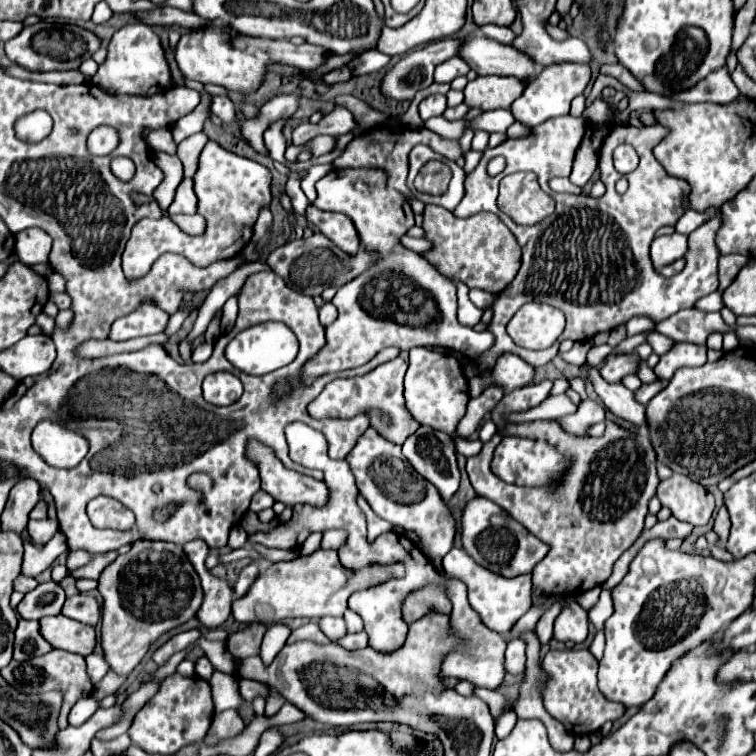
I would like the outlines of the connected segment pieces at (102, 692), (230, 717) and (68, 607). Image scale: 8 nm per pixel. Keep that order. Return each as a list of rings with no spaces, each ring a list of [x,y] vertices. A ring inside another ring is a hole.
[[[109,671],[109,673],[95,685],[93,697],[95,697],[95,699],[103,699],[103,697],[107,697],[107,695],[113,695],[113,693],[121,687],[123,681],[125,681],[125,677],[121,677],[121,675]]]
[[[227,709],[223,713],[215,713],[213,723],[211,723],[209,739],[205,739],[205,741],[207,741],[207,745],[215,745],[221,739],[235,737],[237,733],[243,731],[243,727],[245,727],[245,723],[243,723],[243,719],[239,717],[239,713],[235,709]]]
[[[77,593],[65,601],[63,615],[87,625],[97,625],[101,619],[101,607],[95,597],[87,593]]]

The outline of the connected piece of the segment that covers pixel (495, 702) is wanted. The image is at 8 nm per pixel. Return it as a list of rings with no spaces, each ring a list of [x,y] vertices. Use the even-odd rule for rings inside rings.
[[[475,687],[473,695],[475,695],[475,697],[479,697],[479,699],[483,699],[483,701],[489,705],[489,709],[491,709],[493,717],[497,717],[499,713],[503,713],[503,709],[511,707],[511,703],[513,703],[513,701],[511,701],[511,699],[507,699],[505,695],[497,693],[497,691],[483,689],[483,687]]]

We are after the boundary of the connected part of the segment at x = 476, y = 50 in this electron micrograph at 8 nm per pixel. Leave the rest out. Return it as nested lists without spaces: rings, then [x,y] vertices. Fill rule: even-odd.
[[[475,35],[463,43],[459,57],[477,71],[477,75],[511,75],[523,83],[535,79],[535,63],[513,49],[511,45],[501,45],[485,35]]]

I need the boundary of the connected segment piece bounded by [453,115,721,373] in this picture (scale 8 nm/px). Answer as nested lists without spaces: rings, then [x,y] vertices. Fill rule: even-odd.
[[[563,115],[555,119],[547,119],[539,127],[533,127],[527,135],[517,139],[507,139],[499,147],[487,147],[475,171],[471,171],[465,179],[465,195],[461,203],[455,207],[457,217],[469,217],[479,211],[491,211],[503,219],[503,223],[515,235],[521,247],[521,269],[515,279],[497,293],[491,309],[493,319],[487,329],[495,335],[495,347],[475,363],[475,373],[493,371],[497,359],[503,353],[515,353],[523,361],[533,367],[545,365],[558,354],[559,343],[565,339],[571,341],[589,341],[595,333],[611,331],[619,323],[627,323],[635,315],[649,315],[655,323],[675,315],[681,309],[689,309],[697,299],[717,291],[717,261],[719,251],[715,247],[715,229],[719,229],[719,217],[707,221],[701,229],[696,229],[688,236],[688,249],[685,269],[671,279],[661,277],[649,259],[649,241],[655,231],[663,225],[675,225],[679,217],[689,209],[689,193],[691,187],[687,181],[671,177],[653,157],[653,147],[667,135],[667,127],[655,125],[637,129],[631,125],[615,125],[611,127],[611,135],[603,141],[601,151],[601,181],[607,187],[607,193],[599,199],[583,197],[583,195],[567,195],[557,193],[557,209],[553,215],[543,219],[531,227],[519,227],[513,219],[503,215],[497,207],[497,189],[499,181],[517,171],[533,171],[541,183],[541,187],[549,187],[549,179],[561,177],[561,167],[571,167],[573,151],[569,149],[569,135],[573,135],[573,117]],[[621,143],[629,143],[635,147],[641,163],[629,177],[627,193],[619,195],[615,191],[615,183],[621,179],[621,173],[613,167],[613,149]],[[503,155],[507,159],[507,167],[503,173],[487,179],[487,163],[489,157]],[[699,231],[707,231],[705,239],[699,239]],[[529,301],[539,301],[557,307],[563,311],[567,323],[565,331],[559,339],[544,350],[529,350],[517,347],[507,335],[507,321]]]

